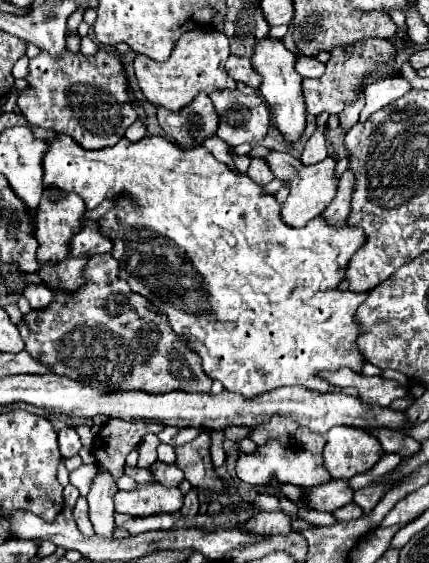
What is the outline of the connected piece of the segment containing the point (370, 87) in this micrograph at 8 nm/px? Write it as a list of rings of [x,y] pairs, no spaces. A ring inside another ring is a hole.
[[[399,74],[389,76],[389,78],[381,78],[377,82],[371,82],[363,88],[365,92],[365,108],[361,110],[361,118],[359,122],[365,122],[369,114],[381,110],[383,106],[395,102],[397,98],[401,98],[405,92],[409,92],[411,86],[407,80],[403,80]]]

